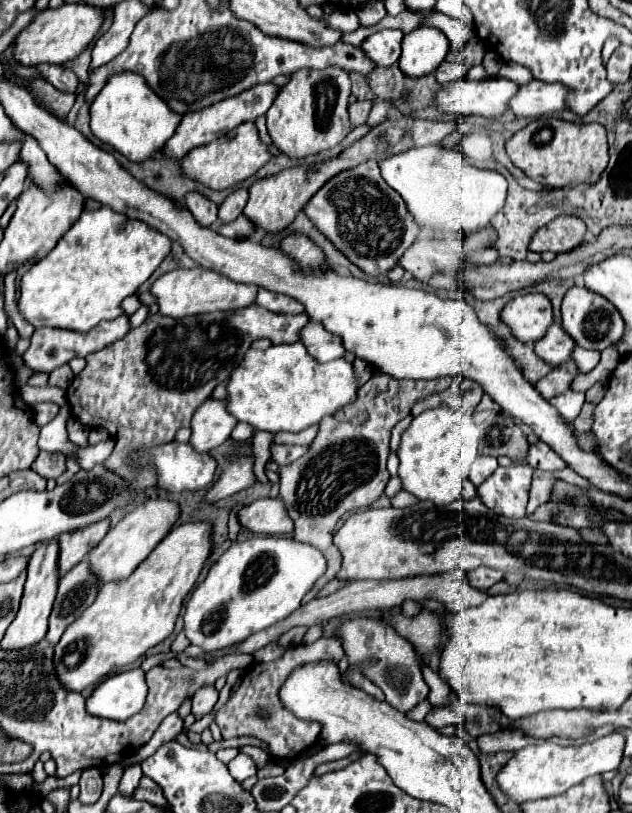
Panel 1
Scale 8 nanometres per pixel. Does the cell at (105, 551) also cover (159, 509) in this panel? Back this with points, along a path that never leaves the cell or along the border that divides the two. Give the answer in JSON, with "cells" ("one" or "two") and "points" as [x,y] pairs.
{"cells":"one","points":[[106,544],[125,535]]}

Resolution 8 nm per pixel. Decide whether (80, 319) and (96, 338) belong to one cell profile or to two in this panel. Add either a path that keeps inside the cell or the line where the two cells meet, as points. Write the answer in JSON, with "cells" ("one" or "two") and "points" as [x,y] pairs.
{"cells":"two","points":[[35,328],[54,327],[87,332],[99,326],[99,323],[116,319],[123,313]]}

